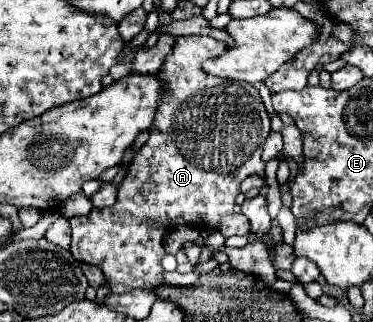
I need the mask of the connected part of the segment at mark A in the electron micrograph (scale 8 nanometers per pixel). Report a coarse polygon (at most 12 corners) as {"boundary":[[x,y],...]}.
{"boundary":[[178,36],[168,94],[110,208],[70,218],[112,292],[162,284],[162,236],[246,236],[264,174],[252,86],[202,72],[226,52]]}

